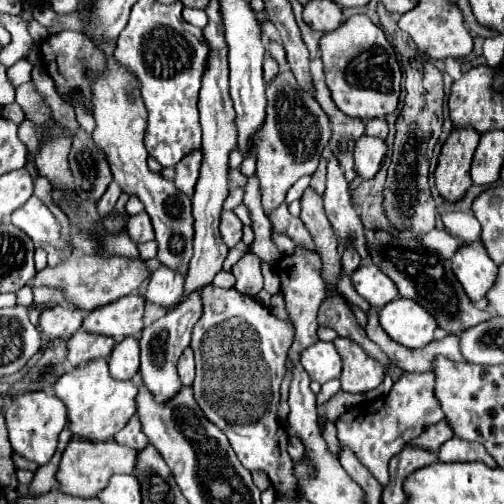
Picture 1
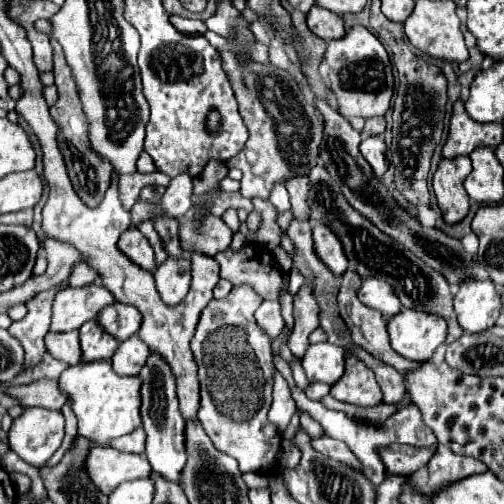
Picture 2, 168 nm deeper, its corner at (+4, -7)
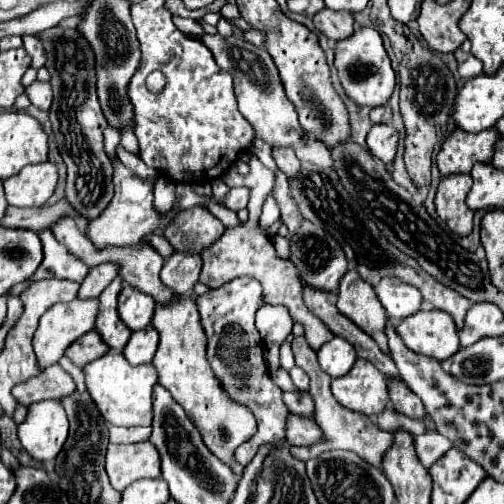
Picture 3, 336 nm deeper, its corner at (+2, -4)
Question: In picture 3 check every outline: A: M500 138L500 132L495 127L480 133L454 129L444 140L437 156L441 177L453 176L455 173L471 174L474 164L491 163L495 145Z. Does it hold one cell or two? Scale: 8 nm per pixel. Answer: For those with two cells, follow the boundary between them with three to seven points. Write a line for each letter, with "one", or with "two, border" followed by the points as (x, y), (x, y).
A: one

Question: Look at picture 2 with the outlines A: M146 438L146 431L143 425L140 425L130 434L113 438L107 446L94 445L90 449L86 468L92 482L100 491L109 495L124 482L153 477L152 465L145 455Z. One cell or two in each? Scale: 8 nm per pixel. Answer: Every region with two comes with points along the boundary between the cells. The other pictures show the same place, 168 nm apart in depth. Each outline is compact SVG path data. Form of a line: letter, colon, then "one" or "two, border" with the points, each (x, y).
A: two, border (108, 445), (121, 451), (144, 453)

